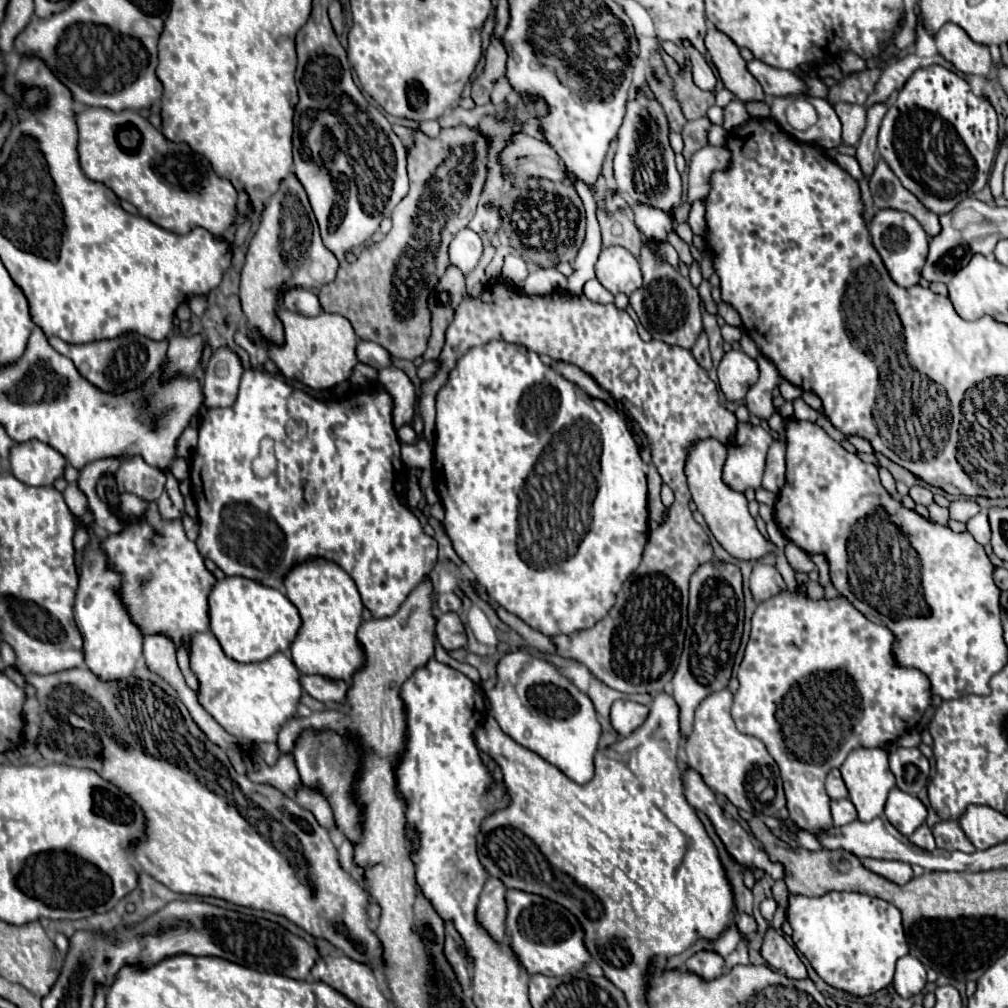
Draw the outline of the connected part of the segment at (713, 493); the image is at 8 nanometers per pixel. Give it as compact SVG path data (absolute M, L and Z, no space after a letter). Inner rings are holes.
M705 439L697 443L687 459L687 481L693 495L693 501L697 503L699 513L705 517L705 523L709 525L709 531L719 541L719 545L737 561L761 561L765 557L777 555L777 545L761 535L757 529L755 519L749 513L747 497L741 491L731 489L723 481L723 465L727 459L727 447L721 445L717 439Z

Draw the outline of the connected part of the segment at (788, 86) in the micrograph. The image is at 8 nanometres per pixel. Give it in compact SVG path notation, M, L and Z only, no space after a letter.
M749 61L747 69L761 83L765 97L789 97L789 95L807 95L807 83L793 71L781 71L765 65L763 61Z

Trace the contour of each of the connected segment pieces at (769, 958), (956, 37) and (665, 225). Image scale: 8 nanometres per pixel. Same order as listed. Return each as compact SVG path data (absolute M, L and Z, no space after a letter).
M769 927L767 933L765 933L765 937L763 937L761 957L773 969L783 971L791 979L805 979L807 977L807 969L805 969L803 961L799 959L797 951L773 927Z
M947 23L937 31L935 45L939 53L965 75L989 77L993 71L993 57L989 47L973 43L969 35L953 23Z
M635 205L633 213L635 213L635 225L639 227L639 231L649 241L663 243L667 233L673 229L671 227L671 217L667 213L663 213L661 209L651 209L651 207L645 207L645 205Z

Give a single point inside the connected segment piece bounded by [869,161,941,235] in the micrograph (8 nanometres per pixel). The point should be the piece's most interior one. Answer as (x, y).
(887, 191)

